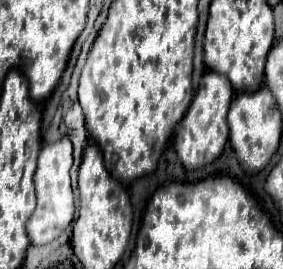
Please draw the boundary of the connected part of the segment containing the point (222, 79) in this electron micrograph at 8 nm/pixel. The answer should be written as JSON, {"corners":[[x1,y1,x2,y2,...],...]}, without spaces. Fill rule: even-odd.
{"corners":[[218,72,204,74,190,108,186,110,182,122,175,130,174,149,180,162,184,164,184,168,188,168,188,170,202,168,204,164,214,162,222,154,222,150,228,142,226,114,228,114,232,96,234,96,234,88,226,76,220,76]]}

